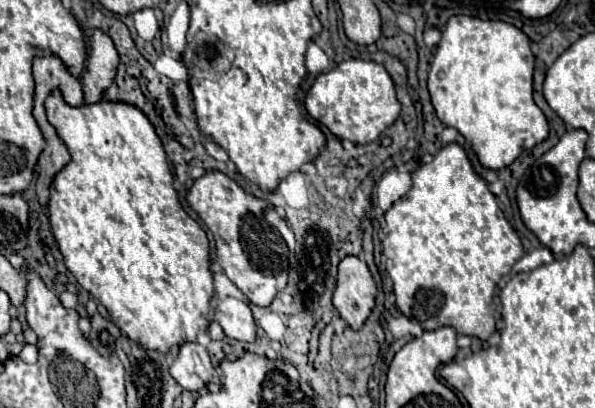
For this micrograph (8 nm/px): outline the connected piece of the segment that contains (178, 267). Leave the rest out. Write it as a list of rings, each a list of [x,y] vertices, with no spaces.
[[[52,92],[46,100],[46,114],[48,114],[48,122],[56,128],[56,132],[60,134],[60,138],[64,140],[64,144],[70,150],[72,162],[60,170],[60,174],[56,174],[52,188],[50,188],[50,204],[48,204],[48,218],[50,218],[50,226],[54,232],[54,238],[58,242],[58,248],[64,256],[64,264],[66,268],[76,276],[78,284],[82,288],[86,288],[94,298],[98,298],[106,308],[108,314],[112,316],[112,320],[118,324],[118,328],[122,330],[122,334],[126,334],[130,340],[138,342],[144,350],[156,350],[162,354],[168,354],[174,346],[182,346],[184,342],[196,342],[198,334],[208,332],[208,316],[212,310],[212,298],[214,298],[214,276],[210,270],[210,242],[206,238],[206,232],[198,226],[198,222],[194,222],[186,210],[182,208],[178,194],[174,190],[174,176],[170,172],[168,160],[166,160],[166,152],[162,148],[160,138],[156,136],[152,124],[148,122],[148,118],[136,110],[136,106],[128,106],[124,102],[96,102],[90,106],[78,106],[72,108],[68,106],[60,92]]]

